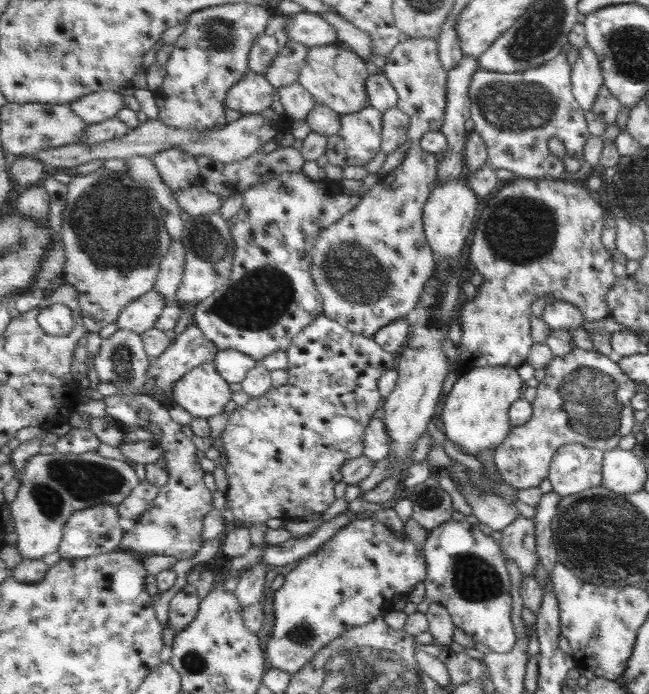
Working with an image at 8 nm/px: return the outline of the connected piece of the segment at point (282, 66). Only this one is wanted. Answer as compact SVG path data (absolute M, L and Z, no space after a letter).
M290 40L274 57L273 64L264 74L272 85L279 89L297 83L301 69L305 66L310 47L296 40Z

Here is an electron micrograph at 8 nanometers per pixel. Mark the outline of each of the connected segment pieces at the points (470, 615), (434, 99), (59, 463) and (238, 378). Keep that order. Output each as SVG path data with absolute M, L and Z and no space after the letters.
M449 520L428 532L424 553L428 560L426 595L430 602L449 610L457 628L481 642L495 653L508 653L518 641L513 622L512 580L508 571L508 556L501 541L489 537L485 530L469 522Z
M402 39L386 57L383 72L398 92L398 108L412 120L408 132L409 140L413 144L418 144L426 132L441 130L446 116L449 70L445 70L442 65L437 40Z
M96 451L84 454L37 454L29 458L25 474L14 500L9 504L16 531L16 548L23 558L41 559L58 552L64 540L64 528L78 510L111 502L120 505L142 483L138 467L109 460Z
M239 350L220 351L215 358L217 371L225 381L234 383L243 383L253 368L262 364L261 361L255 361L253 357Z

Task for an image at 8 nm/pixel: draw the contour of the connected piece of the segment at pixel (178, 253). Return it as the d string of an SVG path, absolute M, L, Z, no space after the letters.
M173 241L173 246L169 247L169 252L160 264L160 273L155 285L165 297L166 305L176 301L176 294L181 286L186 265L186 248L183 241Z

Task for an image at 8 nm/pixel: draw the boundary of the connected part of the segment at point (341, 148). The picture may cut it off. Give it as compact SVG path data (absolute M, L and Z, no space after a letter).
M369 107L355 114L341 115L341 130L328 137L326 158L331 164L339 166L365 166L371 162L382 150L382 130L384 114L375 108Z

